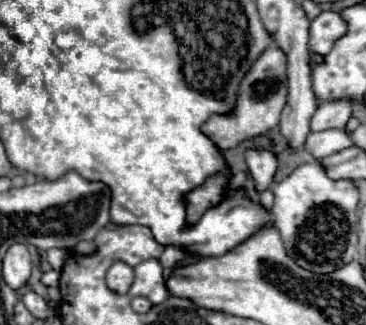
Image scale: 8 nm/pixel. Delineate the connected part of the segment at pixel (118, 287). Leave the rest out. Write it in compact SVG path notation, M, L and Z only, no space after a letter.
M121 261L113 263L107 271L107 287L119 295L127 293L133 283L133 269Z

